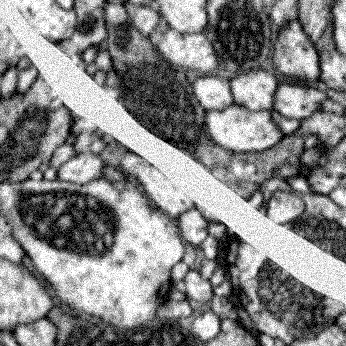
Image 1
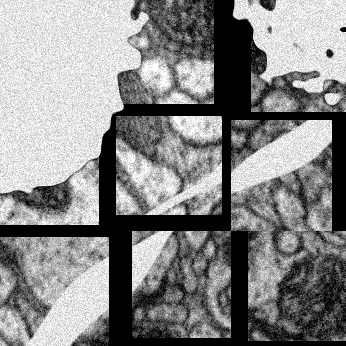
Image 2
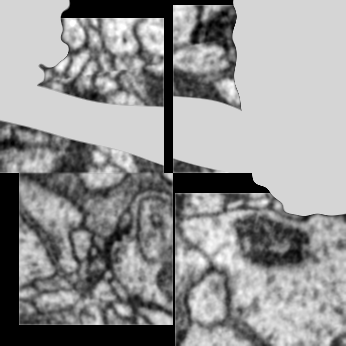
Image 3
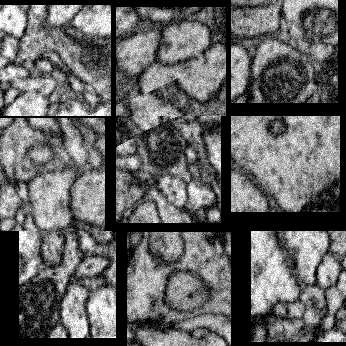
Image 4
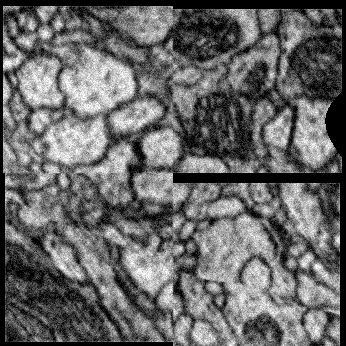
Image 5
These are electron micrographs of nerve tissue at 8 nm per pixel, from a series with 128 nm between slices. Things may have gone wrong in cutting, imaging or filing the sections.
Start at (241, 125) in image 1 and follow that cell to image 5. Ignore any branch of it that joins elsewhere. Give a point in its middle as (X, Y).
(161, 181)

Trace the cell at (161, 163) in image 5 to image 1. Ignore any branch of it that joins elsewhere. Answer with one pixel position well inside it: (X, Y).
(256, 91)

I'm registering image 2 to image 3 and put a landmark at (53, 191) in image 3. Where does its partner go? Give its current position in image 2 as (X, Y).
(148, 159)

